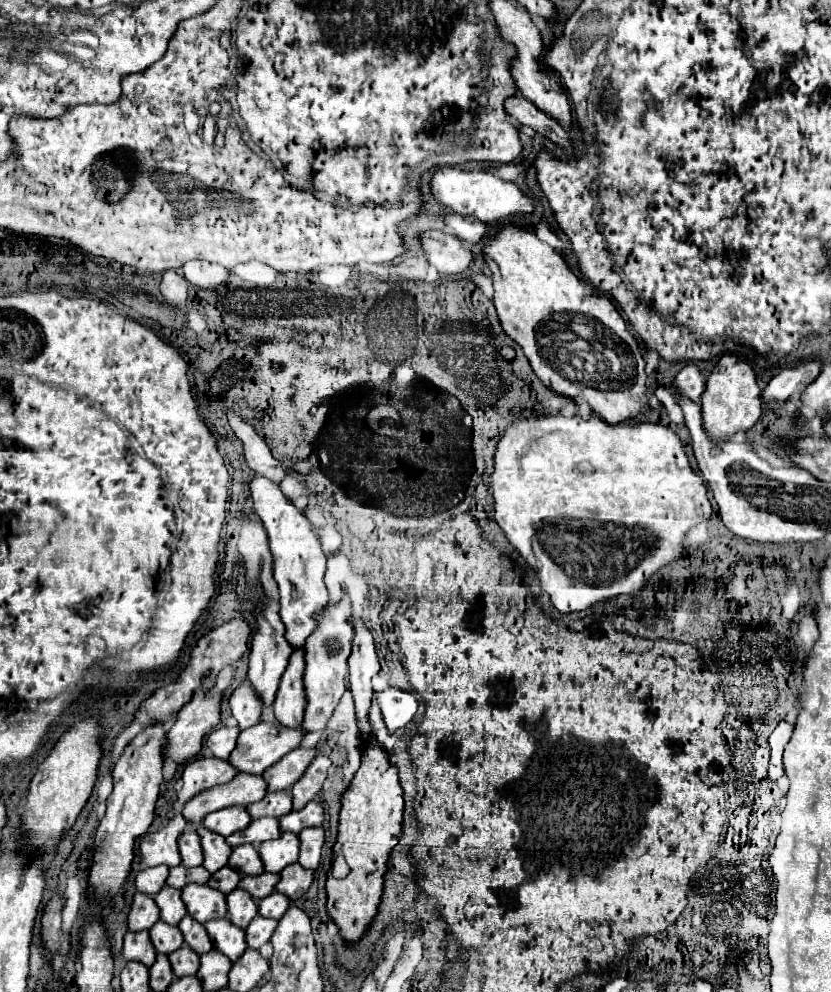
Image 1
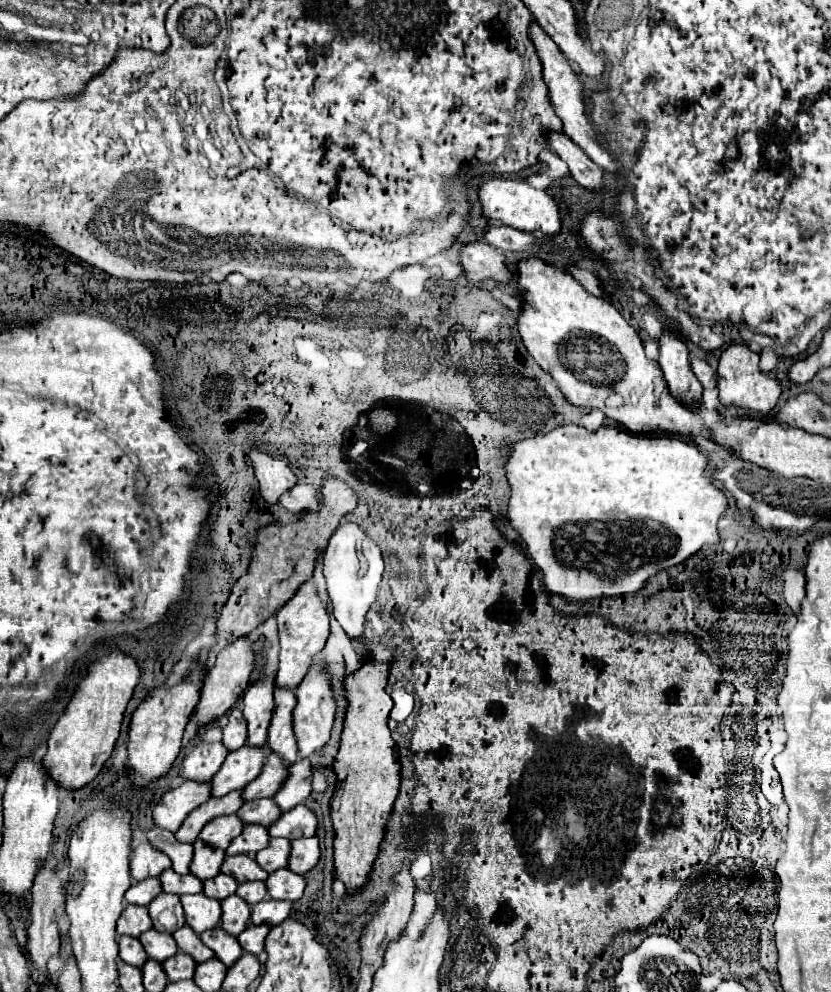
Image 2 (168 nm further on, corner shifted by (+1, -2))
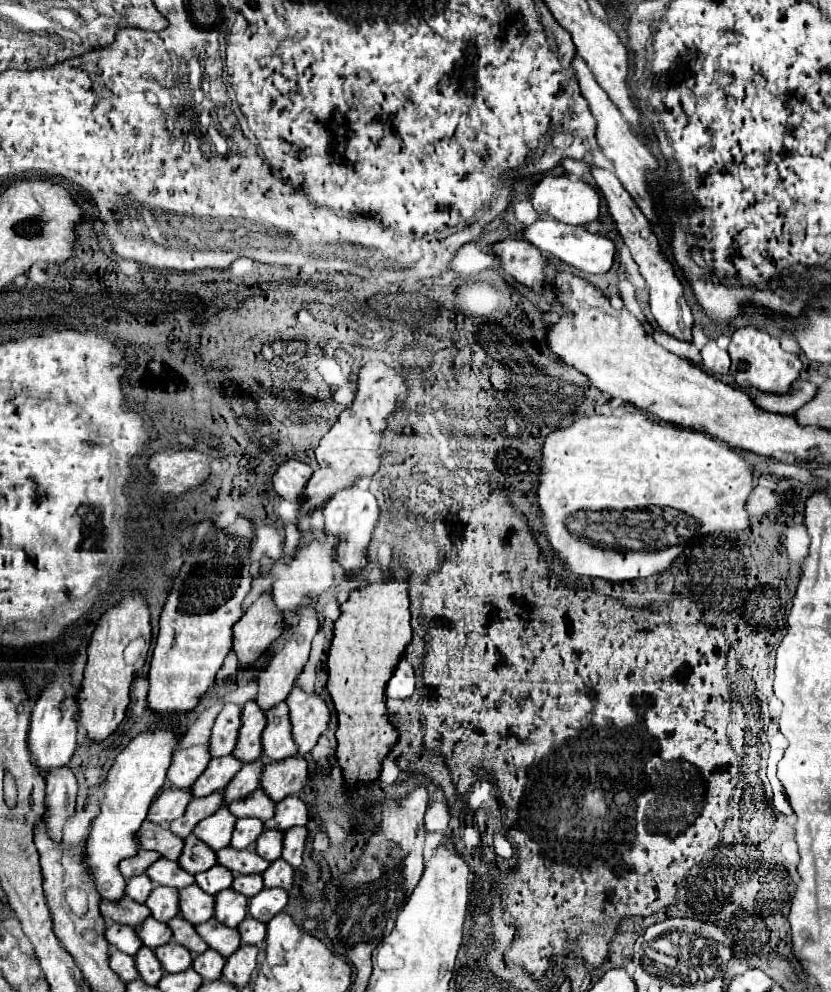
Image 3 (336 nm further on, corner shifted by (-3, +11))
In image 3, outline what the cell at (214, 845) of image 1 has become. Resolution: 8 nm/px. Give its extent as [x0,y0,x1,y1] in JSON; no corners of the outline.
[179,836,217,874]

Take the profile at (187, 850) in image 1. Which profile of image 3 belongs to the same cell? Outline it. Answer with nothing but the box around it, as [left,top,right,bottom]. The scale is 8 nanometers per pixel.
[139,820,185,860]

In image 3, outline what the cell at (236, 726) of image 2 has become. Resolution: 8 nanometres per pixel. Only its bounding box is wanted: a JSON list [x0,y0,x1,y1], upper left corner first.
[211,702,241,756]

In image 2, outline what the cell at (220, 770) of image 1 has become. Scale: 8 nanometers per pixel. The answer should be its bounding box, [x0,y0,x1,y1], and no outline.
[153,783,209,833]

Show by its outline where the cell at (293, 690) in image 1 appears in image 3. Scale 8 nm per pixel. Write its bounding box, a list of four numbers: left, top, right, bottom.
[263,700,297,760]

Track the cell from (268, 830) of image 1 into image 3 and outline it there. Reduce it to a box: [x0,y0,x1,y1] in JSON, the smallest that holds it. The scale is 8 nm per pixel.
[231,818,265,850]

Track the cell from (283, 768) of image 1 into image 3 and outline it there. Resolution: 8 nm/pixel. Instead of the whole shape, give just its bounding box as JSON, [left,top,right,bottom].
[225,758,263,804]

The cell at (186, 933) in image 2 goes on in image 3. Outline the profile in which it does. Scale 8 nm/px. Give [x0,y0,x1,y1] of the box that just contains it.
[169,916,209,952]

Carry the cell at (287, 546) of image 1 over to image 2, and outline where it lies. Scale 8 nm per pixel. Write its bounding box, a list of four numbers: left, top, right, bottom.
[275,583,329,689]

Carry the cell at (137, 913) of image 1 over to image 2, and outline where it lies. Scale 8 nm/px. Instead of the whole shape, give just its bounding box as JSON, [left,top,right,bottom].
[117,905,153,937]

